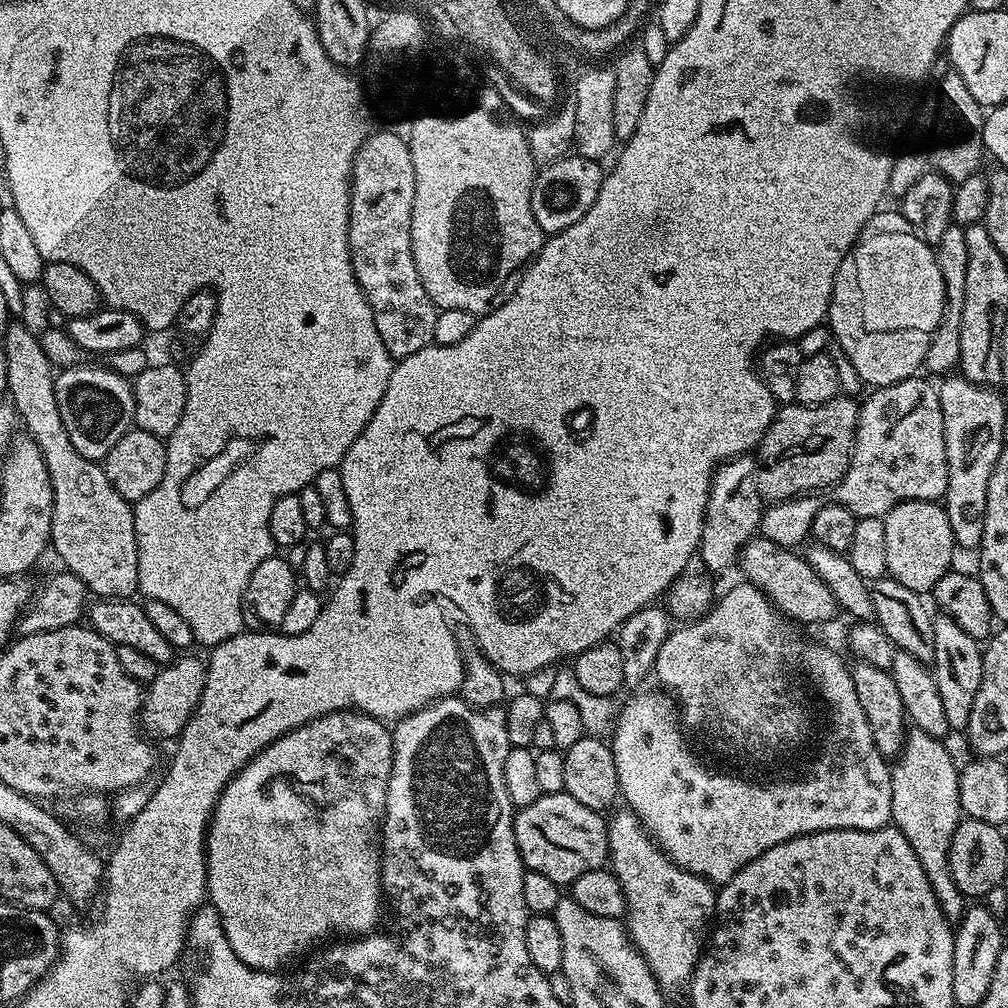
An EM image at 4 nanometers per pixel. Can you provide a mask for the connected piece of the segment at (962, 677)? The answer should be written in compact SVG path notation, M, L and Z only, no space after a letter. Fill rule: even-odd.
M936 614L932 617L932 625L934 626L934 658L931 662L932 676L938 682L938 694L942 694L942 703L946 709L946 722L949 729L960 730L967 729L970 722L970 710L974 706L974 698L978 694L978 686L982 686L982 651L981 641L970 638L970 634L966 634L966 630L962 630L962 626L958 626L958 622L954 622L954 618L943 614Z

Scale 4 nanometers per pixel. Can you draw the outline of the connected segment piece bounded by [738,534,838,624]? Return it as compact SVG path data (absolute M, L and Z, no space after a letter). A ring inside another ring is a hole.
M762 534L753 536L740 551L738 568L744 571L743 579L758 586L758 590L766 594L769 602L791 621L828 624L835 618L836 612L838 613L838 605L834 594L830 594L830 586L826 586L826 582L822 582L822 578L814 574L807 559L799 551L778 546Z

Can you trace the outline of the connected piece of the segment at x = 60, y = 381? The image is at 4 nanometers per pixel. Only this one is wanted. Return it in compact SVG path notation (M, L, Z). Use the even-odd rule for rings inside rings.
M72 364L55 373L56 385L54 398L58 398L58 414L62 414L62 426L66 426L66 434L70 434L70 442L74 442L74 450L86 458L100 462L104 456L133 427L134 394L132 380L112 368L99 368L96 364Z

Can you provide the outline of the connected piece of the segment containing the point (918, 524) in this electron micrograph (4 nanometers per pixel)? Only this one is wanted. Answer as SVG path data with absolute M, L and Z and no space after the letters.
M907 500L889 510L884 517L884 525L888 575L910 590L921 594L931 593L938 578L945 576L953 567L952 551L958 548L943 503L934 500Z

